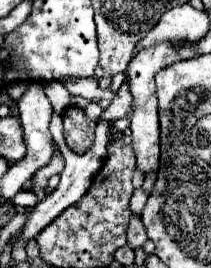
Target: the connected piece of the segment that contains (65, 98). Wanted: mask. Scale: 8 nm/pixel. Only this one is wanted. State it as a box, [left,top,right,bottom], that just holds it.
[46,82,70,114]

